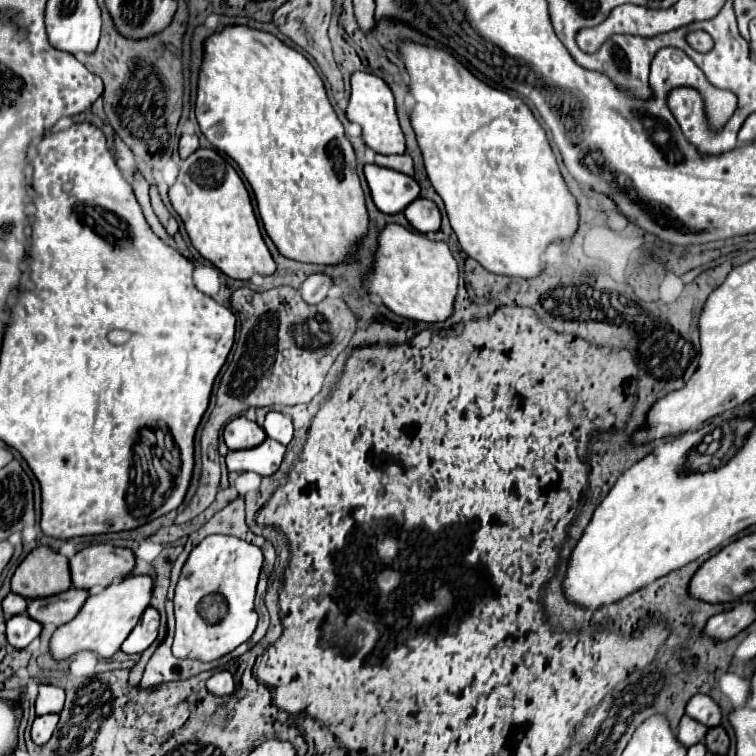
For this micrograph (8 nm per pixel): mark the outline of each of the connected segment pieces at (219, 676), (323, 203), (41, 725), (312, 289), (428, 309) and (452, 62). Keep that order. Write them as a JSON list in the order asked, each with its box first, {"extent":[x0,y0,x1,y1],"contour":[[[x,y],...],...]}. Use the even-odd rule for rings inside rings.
[{"extent":[207,671,235,695],"contour":[[[219,671],[207,679],[207,689],[215,695],[231,695],[235,691],[235,683],[229,671]]]},{"extent":[195,27,369,265],"contour":[[[225,27],[221,31],[217,31],[213,37],[209,37],[205,41],[205,61],[203,61],[201,75],[199,75],[195,115],[197,115],[199,127],[201,127],[203,135],[209,139],[209,143],[213,147],[217,147],[219,151],[225,151],[241,167],[245,179],[249,181],[249,185],[255,193],[263,227],[283,257],[299,261],[299,263],[311,263],[311,265],[341,265],[341,263],[355,261],[357,241],[361,241],[369,231],[369,213],[365,207],[365,193],[361,189],[361,183],[359,183],[359,177],[355,171],[355,153],[353,153],[349,139],[345,139],[341,121],[337,119],[333,107],[329,105],[321,77],[317,75],[313,65],[299,51],[287,47],[283,41],[279,41],[277,37],[273,37],[269,33],[249,29],[249,27]]]},{"extent":[31,715,59,745],"contour":[[[37,715],[31,725],[31,739],[37,745],[43,745],[51,739],[55,733],[55,727],[59,723],[59,715]]]},{"extent":[301,275,331,305],"contour":[[[311,275],[303,285],[301,285],[301,297],[307,305],[317,305],[327,297],[327,291],[331,289],[331,279],[327,275]]]},{"extent":[365,225,459,323],"contour":[[[387,225],[379,235],[375,259],[375,271],[365,279],[365,287],[377,293],[393,313],[423,323],[443,323],[453,315],[459,267],[445,241],[433,241],[401,225]]]},{"extent":[399,41,579,279],"contour":[[[399,41],[399,53],[411,77],[409,93],[415,99],[409,111],[411,127],[423,153],[429,181],[445,203],[463,251],[491,273],[523,279],[537,277],[543,269],[541,253],[545,247],[561,237],[571,237],[579,221],[575,197],[559,173],[545,129],[519,97],[509,97],[509,93],[487,85],[447,49]]]}]

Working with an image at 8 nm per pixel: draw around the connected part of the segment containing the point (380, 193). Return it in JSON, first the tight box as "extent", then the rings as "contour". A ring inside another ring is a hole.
{"extent":[363,163,419,213],"contour":[[[375,163],[365,165],[363,173],[369,183],[373,201],[383,213],[399,213],[415,197],[419,197],[419,185],[413,177],[391,171],[387,167],[379,167]]]}

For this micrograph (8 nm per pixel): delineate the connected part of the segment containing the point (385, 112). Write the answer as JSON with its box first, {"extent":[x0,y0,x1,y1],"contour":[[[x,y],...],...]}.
{"extent":[345,71,405,155],"contour":[[[355,71],[351,75],[351,95],[349,95],[349,105],[345,109],[345,115],[351,123],[357,123],[361,127],[365,145],[371,147],[375,153],[381,153],[381,155],[405,153],[405,137],[395,113],[393,93],[381,77],[363,73],[363,71]]]}

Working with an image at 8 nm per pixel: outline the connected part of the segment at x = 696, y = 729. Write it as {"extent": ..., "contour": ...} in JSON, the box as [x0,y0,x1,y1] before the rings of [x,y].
{"extent":[677,717,707,747],"contour":[[[683,717],[681,723],[679,723],[679,733],[677,733],[677,741],[683,745],[683,747],[691,747],[691,745],[697,745],[699,741],[705,739],[705,733],[707,733],[707,727],[703,727],[701,723],[695,723],[695,719],[691,717]]]}

